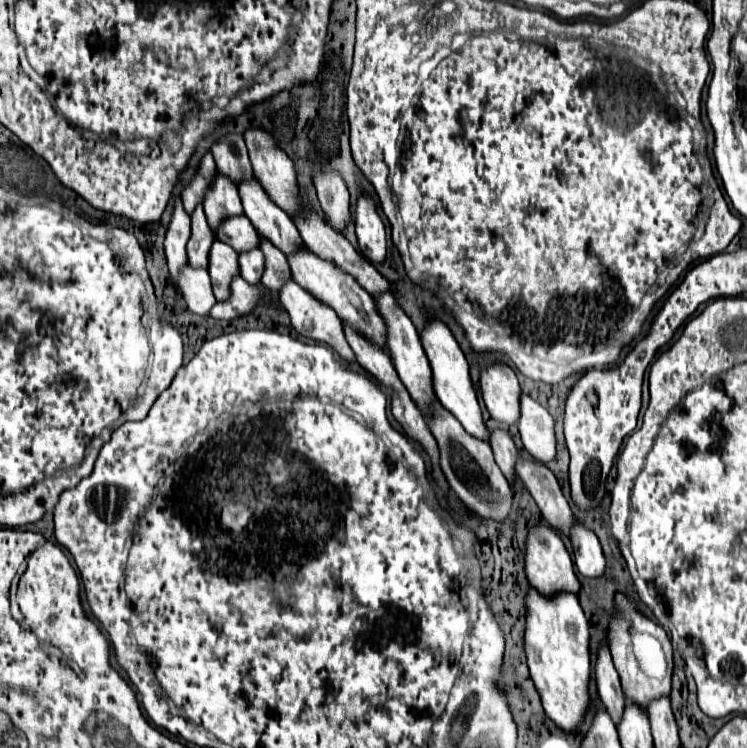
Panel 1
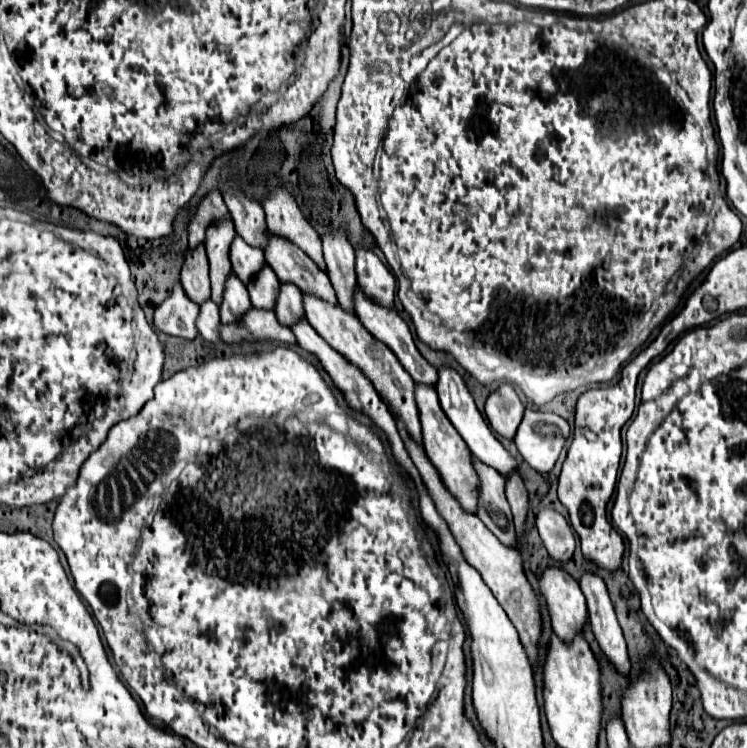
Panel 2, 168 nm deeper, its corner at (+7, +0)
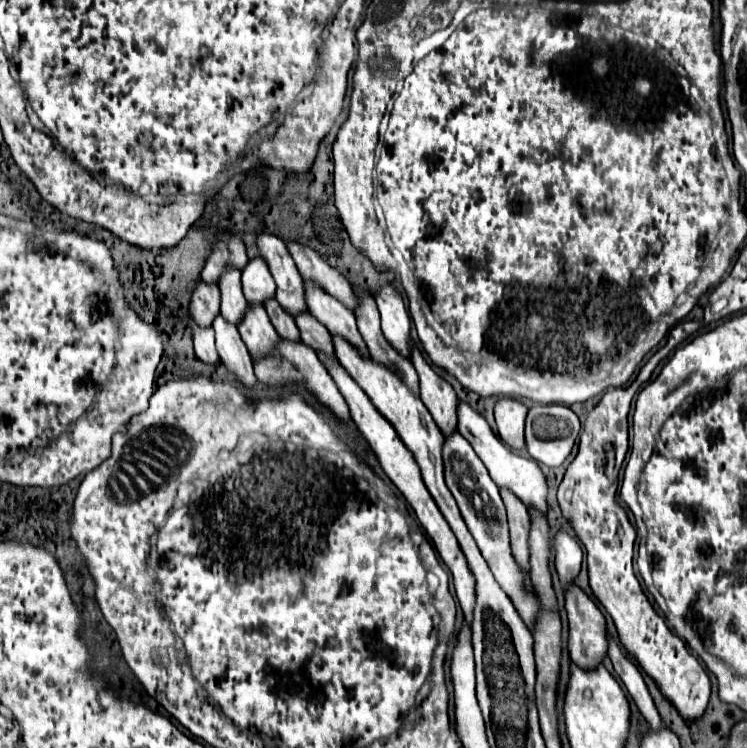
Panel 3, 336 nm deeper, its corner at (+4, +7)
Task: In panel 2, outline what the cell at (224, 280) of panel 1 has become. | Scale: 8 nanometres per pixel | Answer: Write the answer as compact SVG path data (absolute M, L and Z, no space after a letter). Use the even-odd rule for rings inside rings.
M235 272L227 274L225 288L223 288L223 300L219 304L219 316L223 322L235 322L249 310L249 294L245 294L245 284L237 278Z

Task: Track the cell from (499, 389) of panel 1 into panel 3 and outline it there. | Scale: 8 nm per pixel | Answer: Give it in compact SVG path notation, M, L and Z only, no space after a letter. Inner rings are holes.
M502 397L496 403L494 415L496 415L496 425L498 425L498 433L500 439L512 447L514 451L524 449L524 419L526 419L528 407L518 401L518 399L508 399Z

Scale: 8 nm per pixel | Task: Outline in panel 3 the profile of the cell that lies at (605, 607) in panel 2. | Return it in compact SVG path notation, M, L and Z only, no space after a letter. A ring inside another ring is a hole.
M612 639L610 641L610 649L608 649L608 657L612 659L612 665L614 665L614 671L618 673L618 677L622 679L622 683L626 685L628 693L632 695L634 703L638 705L642 717L646 719L646 723L658 731L662 727L662 719L658 715L658 709L654 707L654 701L646 689L646 683L638 671L638 667L628 659L626 653L622 653L620 645L616 645Z

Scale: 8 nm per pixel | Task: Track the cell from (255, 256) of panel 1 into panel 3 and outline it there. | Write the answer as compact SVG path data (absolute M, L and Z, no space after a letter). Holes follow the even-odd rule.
M266 301L264 307L266 307L268 317L270 317L274 329L278 331L278 335L280 335L282 339L288 339L288 341L298 343L298 341L300 341L300 331L298 331L298 327L296 327L294 319L278 305L278 301Z

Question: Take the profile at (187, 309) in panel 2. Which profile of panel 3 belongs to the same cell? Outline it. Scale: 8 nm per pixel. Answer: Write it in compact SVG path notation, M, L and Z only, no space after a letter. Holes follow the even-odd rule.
M192 321L192 329L194 329L194 349L196 349L198 359L208 365L218 365L220 357L214 345L214 329L212 327L202 329L194 321Z

